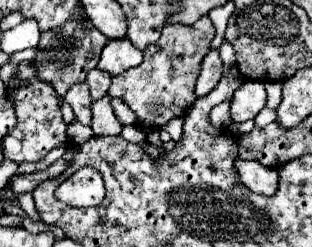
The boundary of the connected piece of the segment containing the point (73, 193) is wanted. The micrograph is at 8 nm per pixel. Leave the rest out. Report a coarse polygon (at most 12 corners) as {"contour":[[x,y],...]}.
{"contour":[[91,166],[59,184],[55,198],[75,208],[99,206],[105,188]]}

